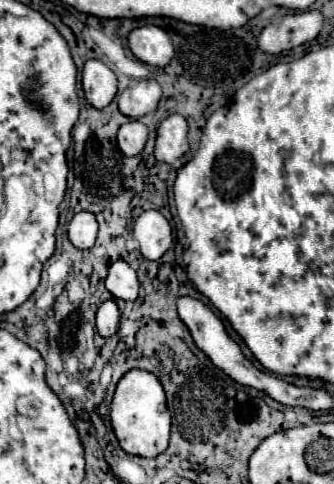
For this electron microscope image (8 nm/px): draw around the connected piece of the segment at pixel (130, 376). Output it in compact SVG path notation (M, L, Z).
M129 370L119 380L111 402L111 424L121 448L127 454L153 458L167 450L171 432L171 414L167 410L165 390L155 374L147 370Z

